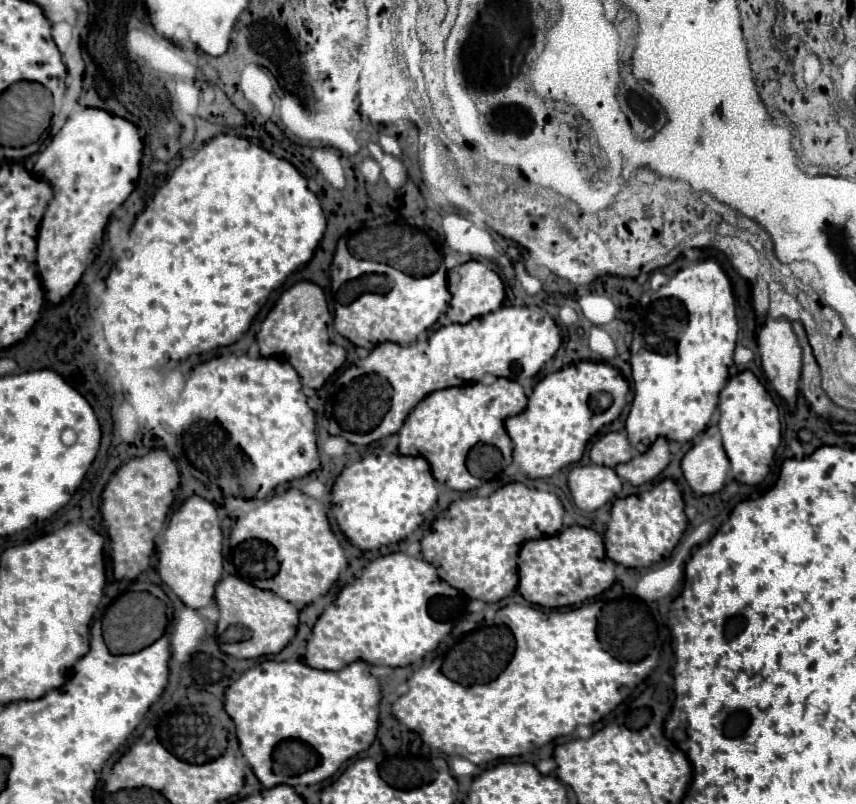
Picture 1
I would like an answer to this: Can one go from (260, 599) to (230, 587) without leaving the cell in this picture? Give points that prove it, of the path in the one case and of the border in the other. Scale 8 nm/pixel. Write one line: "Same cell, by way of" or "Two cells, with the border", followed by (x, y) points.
Same cell, by way of (233, 581)

